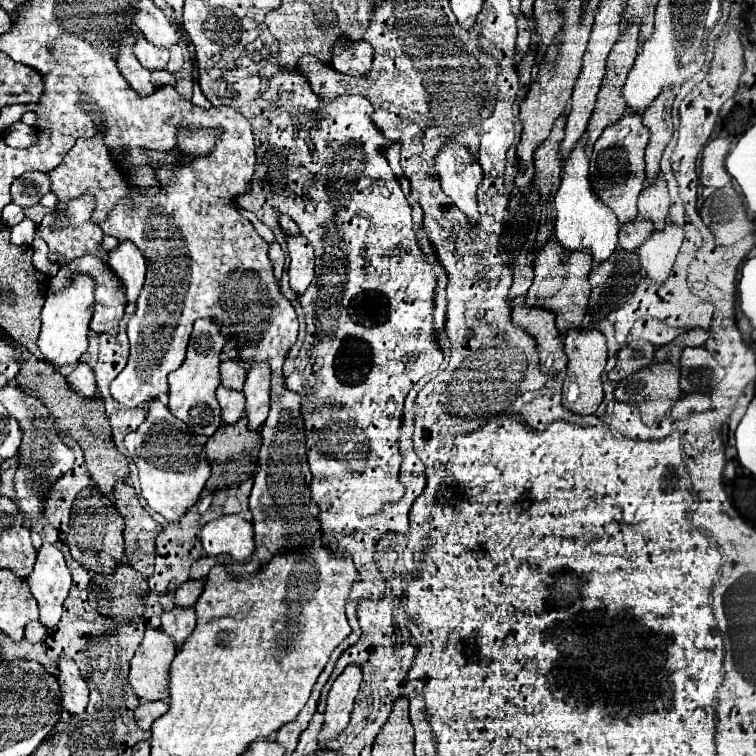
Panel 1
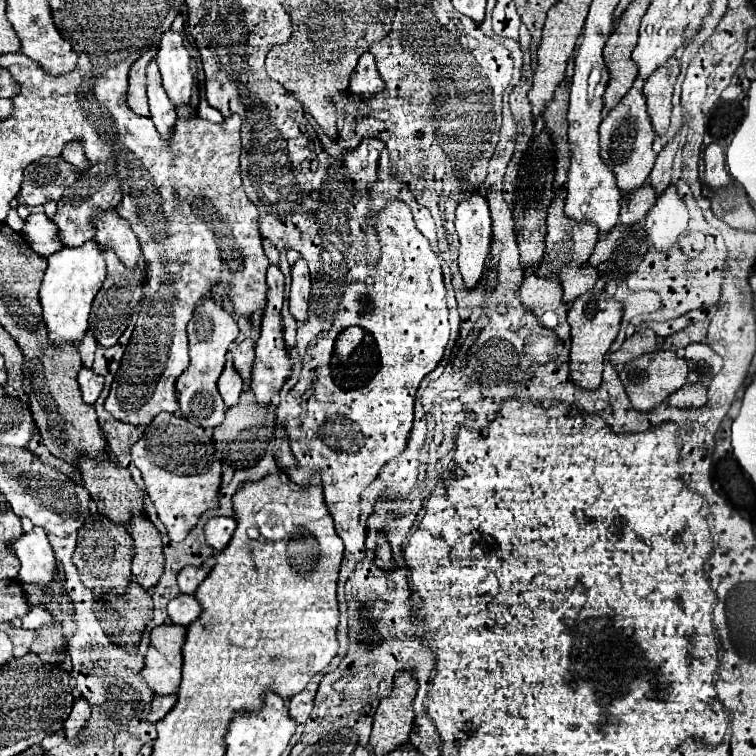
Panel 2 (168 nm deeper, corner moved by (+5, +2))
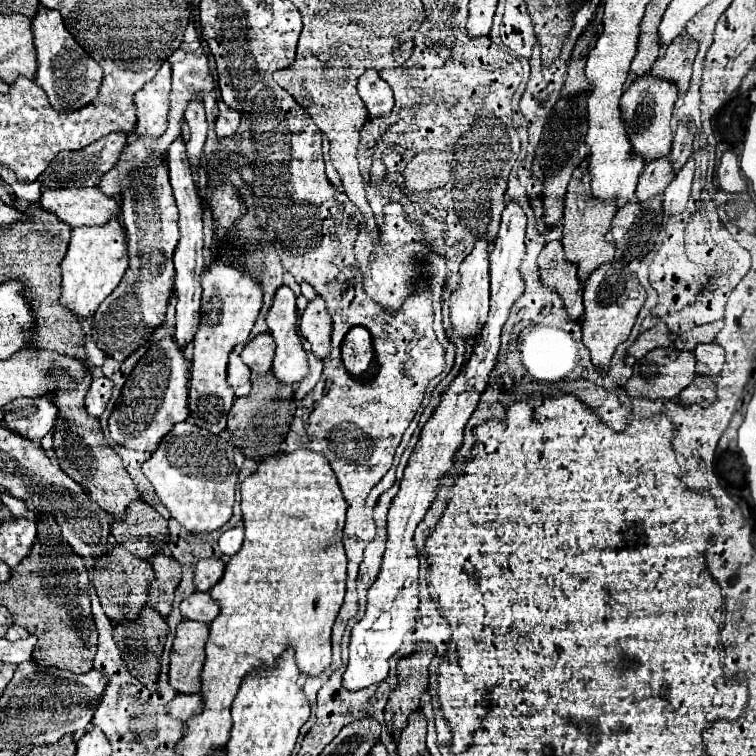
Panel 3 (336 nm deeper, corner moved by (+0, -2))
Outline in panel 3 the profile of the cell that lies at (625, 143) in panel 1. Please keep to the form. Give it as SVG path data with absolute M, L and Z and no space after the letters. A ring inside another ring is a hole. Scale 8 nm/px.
M652 74L634 78L622 96L622 116L626 122L630 142L634 146L634 152L640 154L646 162L652 162L656 158L670 154L670 144L674 140L670 120L672 120L676 98L678 98L676 84L666 78L652 76Z

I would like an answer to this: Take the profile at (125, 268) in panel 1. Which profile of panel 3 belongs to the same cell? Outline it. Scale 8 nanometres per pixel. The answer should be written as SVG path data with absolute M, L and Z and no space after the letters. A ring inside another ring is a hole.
M42 188L40 206L70 226L102 226L120 212L116 200L106 196L100 188Z

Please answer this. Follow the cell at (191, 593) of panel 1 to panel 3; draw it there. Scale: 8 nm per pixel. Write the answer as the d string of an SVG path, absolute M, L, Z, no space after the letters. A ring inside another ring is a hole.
M206 558L206 560L200 560L198 566L196 566L196 576L194 576L194 582L196 582L196 590L200 592L208 592L224 574L224 562L220 558Z

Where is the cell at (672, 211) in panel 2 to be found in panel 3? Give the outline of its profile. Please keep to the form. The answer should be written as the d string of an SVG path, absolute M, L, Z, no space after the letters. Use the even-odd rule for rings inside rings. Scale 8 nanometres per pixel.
M690 158L674 176L674 180L668 184L664 192L664 212L668 216L676 216L684 212L688 196L690 196L690 186L694 178L694 158Z

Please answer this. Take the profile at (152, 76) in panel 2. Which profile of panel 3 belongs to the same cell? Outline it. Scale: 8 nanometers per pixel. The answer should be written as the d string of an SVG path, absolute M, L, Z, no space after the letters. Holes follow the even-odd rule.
M182 138L174 140L168 148L168 166L170 166L170 184L174 190L174 198L180 210L180 220L178 220L178 228L180 228L180 242L178 248L174 252L174 266L176 266L176 340L178 344L182 344L182 350L186 350L190 346L190 342L194 340L196 332L198 332L198 324L200 324L200 296L202 296L202 288L200 288L200 274L204 270L204 256L202 256L202 204L200 198L196 194L196 184L194 184L194 172L192 166L188 164L188 156L186 156L186 144L182 142Z

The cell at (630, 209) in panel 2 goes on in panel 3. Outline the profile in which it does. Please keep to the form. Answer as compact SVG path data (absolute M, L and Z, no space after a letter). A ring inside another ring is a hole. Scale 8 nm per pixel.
M664 156L662 160L654 160L654 162L646 164L644 172L640 176L638 188L636 188L636 198L640 202L644 202L650 196L662 194L672 178L674 178L674 168L670 168L668 156Z

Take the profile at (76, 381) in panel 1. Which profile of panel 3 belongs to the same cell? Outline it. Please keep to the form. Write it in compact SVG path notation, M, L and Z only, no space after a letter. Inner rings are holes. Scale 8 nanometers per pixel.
M104 376L92 380L90 390L88 390L88 394L86 394L86 400L84 400L86 412L88 412L90 416L96 416L96 418L102 416L102 412L104 412L106 406L108 406L108 400L110 400L110 396L112 396L112 388L114 388L114 384L112 384L108 378L104 378Z

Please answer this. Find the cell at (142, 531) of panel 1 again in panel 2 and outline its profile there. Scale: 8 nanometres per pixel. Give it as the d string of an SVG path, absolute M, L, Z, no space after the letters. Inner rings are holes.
M133 514L127 524L127 530L133 538L135 548L131 560L133 580L143 588L153 588L153 584L157 584L159 576L163 574L161 532L143 514Z

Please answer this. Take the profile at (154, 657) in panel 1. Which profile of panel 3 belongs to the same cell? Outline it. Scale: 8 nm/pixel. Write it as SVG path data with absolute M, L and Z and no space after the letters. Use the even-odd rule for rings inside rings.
M184 620L178 626L170 652L170 684L180 694L200 692L200 672L204 664L204 646L210 628L204 622Z

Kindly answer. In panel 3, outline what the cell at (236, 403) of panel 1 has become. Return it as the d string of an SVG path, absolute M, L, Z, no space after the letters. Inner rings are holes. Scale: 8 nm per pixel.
M232 350L232 352L230 352L228 382L230 382L236 398L248 396L248 392L250 392L250 368L240 360L238 350Z

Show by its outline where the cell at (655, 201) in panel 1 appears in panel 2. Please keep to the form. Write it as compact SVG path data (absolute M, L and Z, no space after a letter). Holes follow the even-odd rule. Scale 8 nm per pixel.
M671 140L657 156L655 160L655 166L647 178L649 186L661 194L665 192L665 188L671 184L671 164L673 164L673 158L675 158L675 152L677 152L677 140Z

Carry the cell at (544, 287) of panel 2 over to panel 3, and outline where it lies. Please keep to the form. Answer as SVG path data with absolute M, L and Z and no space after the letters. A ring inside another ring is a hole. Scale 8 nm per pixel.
M552 240L544 246L544 250L538 256L538 266L542 272L542 282L546 286L552 286L566 304L566 312L570 318L578 320L584 312L582 306L582 282L578 280L576 264L566 260L562 240Z

